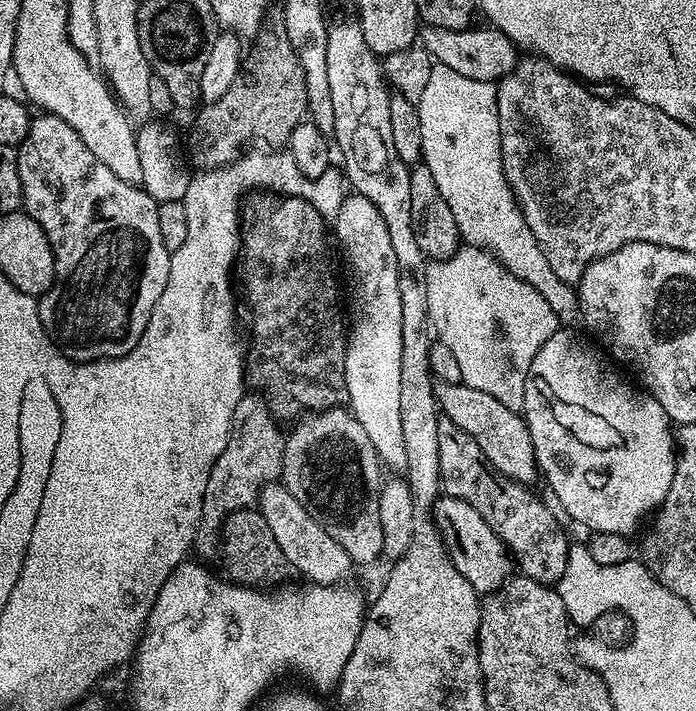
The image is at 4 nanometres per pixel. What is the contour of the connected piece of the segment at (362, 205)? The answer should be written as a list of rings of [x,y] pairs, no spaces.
[[[359,194],[345,195],[342,210],[334,221],[334,236],[340,239],[344,256],[349,266],[356,271],[356,297],[352,300],[350,327],[347,329],[346,404],[352,416],[362,422],[362,430],[366,430],[370,442],[374,442],[374,450],[381,465],[400,474],[406,466],[406,442],[402,442],[402,414],[398,414],[399,382],[402,382],[402,293],[398,290],[398,257],[390,242],[390,230],[386,230],[386,222],[382,222],[382,214],[378,214],[378,206]]]

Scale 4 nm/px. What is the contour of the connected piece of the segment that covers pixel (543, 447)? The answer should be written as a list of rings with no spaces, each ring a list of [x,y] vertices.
[[[568,326],[557,328],[554,334],[550,334],[550,338],[546,338],[546,346],[542,346],[542,350],[538,350],[538,354],[534,354],[534,362],[530,362],[530,374],[526,378],[526,398],[524,399],[522,417],[528,424],[530,438],[533,440],[539,475],[543,482],[545,480],[548,483],[549,490],[556,495],[554,497],[555,503],[562,505],[570,519],[577,525],[581,524],[582,527],[588,528],[589,533],[605,532],[606,534],[622,534],[631,537],[632,531],[640,523],[643,525],[663,504],[666,494],[674,482],[678,455],[678,440],[674,435],[674,425],[669,420],[666,410],[662,410],[662,406],[653,396],[648,395],[647,391],[641,390],[635,383],[632,383],[633,385],[627,384],[615,372],[617,369],[609,363],[605,353],[595,343],[592,343],[593,345],[587,344],[578,333],[571,332],[571,330],[572,328]]]

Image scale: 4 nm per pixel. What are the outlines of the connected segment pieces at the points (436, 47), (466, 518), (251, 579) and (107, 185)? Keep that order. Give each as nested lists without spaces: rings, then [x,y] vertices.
[[[430,24],[419,33],[418,40],[436,64],[450,66],[450,70],[463,74],[465,78],[474,78],[478,82],[487,84],[499,82],[515,70],[518,63],[518,49],[516,43],[506,38],[506,34],[502,34],[497,28],[483,27],[446,30],[442,26]]]
[[[441,495],[436,502],[434,519],[436,530],[444,539],[450,562],[454,562],[458,574],[462,574],[462,578],[466,578],[466,582],[474,586],[477,594],[498,591],[513,575],[512,553],[498,538],[498,534],[494,534],[490,526],[486,526],[482,514],[478,514],[478,510],[470,506],[470,502],[462,502],[455,500],[453,496]]]
[[[255,507],[243,508],[224,520],[220,529],[219,559],[224,559],[224,568],[228,571],[227,579],[234,584],[243,584],[245,588],[272,590],[283,585],[290,573],[286,554],[278,546],[266,518]]]
[[[40,114],[40,117],[37,115],[32,121],[26,138],[18,145],[18,174],[22,177],[23,211],[27,212],[30,218],[34,218],[34,222],[38,222],[38,226],[42,226],[42,230],[50,242],[50,250],[54,254],[56,263],[56,277],[52,283],[52,289],[44,293],[38,300],[42,326],[46,330],[46,334],[60,348],[63,356],[76,360],[79,364],[84,364],[88,360],[116,360],[119,356],[130,354],[130,350],[134,350],[134,346],[138,346],[162,290],[166,290],[166,282],[172,265],[171,255],[166,250],[166,245],[162,243],[162,234],[158,227],[160,204],[152,195],[145,192],[141,185],[122,182],[122,178],[118,178],[118,174],[114,174],[114,170],[110,170],[110,166],[98,162],[98,158],[94,158],[94,154],[90,154],[90,146],[86,146],[86,142],[82,142],[82,138],[78,138],[78,134],[70,125],[62,122],[62,118],[51,114]]]

